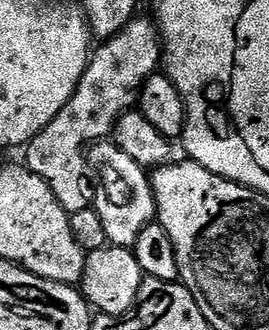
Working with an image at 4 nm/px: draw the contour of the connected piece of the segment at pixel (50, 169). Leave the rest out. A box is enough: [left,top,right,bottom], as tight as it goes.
[26,17,162,216]

